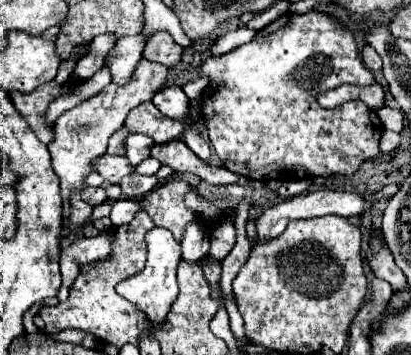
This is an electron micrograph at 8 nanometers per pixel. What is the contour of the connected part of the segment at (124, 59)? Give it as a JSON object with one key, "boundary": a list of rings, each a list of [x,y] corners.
{"boundary":[[[143,35],[137,37],[121,37],[113,45],[113,49],[107,53],[105,63],[109,63],[109,71],[113,77],[113,83],[119,87],[125,87],[141,61],[141,51],[143,51]]]}

